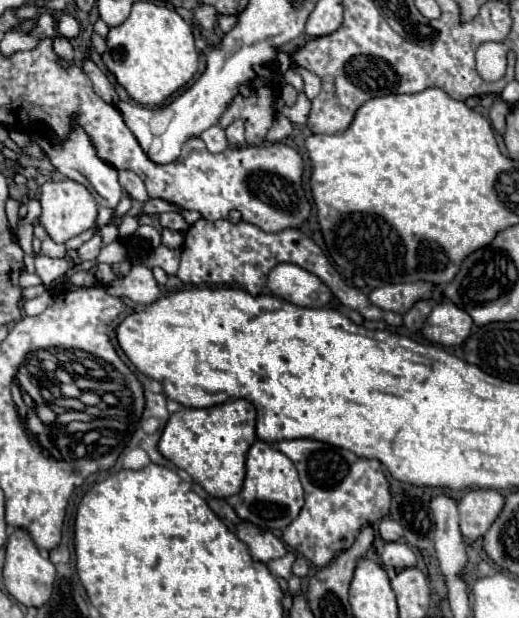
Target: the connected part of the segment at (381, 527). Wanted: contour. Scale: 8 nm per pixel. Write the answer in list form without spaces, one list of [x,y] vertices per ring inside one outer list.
[[[384,518],[380,524],[378,524],[378,538],[382,540],[382,542],[396,542],[396,540],[400,540],[404,536],[404,528],[398,524],[398,522],[394,522],[394,520],[390,520],[390,518]]]

